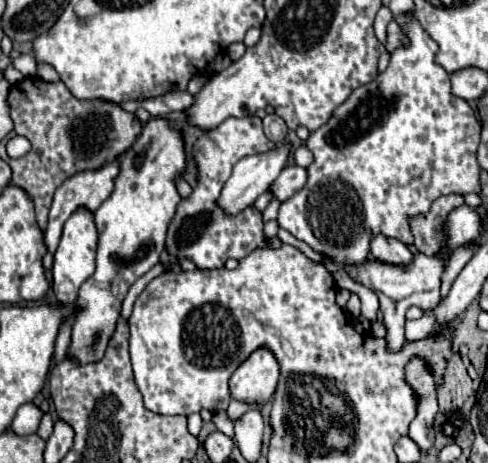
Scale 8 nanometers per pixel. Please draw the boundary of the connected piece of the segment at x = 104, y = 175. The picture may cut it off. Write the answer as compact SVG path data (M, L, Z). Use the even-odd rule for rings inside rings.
M109 161L95 171L79 171L79 173L71 175L63 181L63 185L55 191L53 205L51 205L51 211L49 211L49 225L47 225L47 231L45 231L45 245L47 245L49 253L53 253L57 249L59 237L61 237L61 231L63 231L63 223L69 219L69 215L73 215L73 209L79 209L81 205L89 205L89 209L95 211L111 195L117 175L119 175L119 161Z

